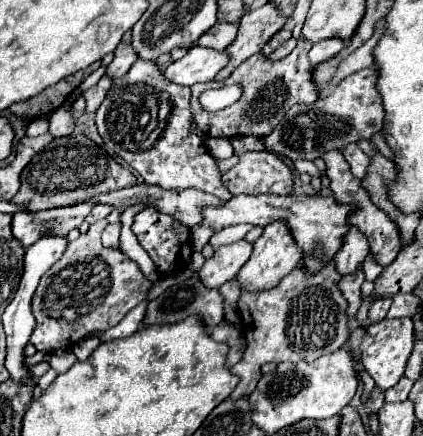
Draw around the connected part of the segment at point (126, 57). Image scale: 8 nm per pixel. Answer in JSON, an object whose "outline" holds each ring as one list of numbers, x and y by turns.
{"outline":[[127,31,127,33,123,35,121,43,119,43,117,49,115,49,115,59,113,59,113,61,109,63,109,67,107,67,107,75,113,77,113,79,123,77,137,59,139,59,139,57,135,55,135,49,131,47,131,31]]}

